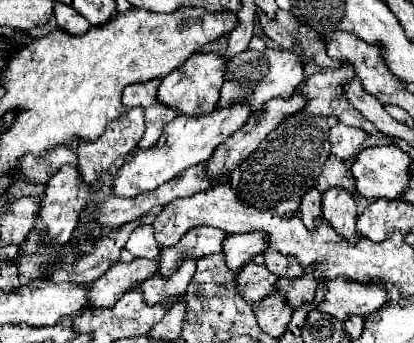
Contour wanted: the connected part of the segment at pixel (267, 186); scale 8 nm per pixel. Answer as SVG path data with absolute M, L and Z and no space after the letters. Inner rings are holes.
M293 114L277 126L261 146L245 158L229 176L229 182L237 196L249 204L257 206L259 210L273 210L281 216L283 212L297 210L301 198L307 190L315 188L315 180L321 174L327 158L331 156L329 148L329 130L337 124L337 118L329 116L303 116Z

